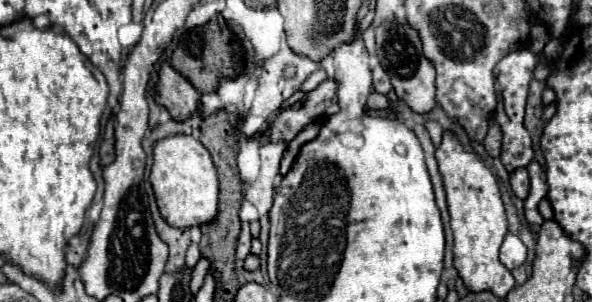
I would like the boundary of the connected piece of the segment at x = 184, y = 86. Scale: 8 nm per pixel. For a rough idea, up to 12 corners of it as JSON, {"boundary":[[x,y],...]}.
{"boundary":[[168,63],[160,97],[174,121],[200,115],[200,91]]}

